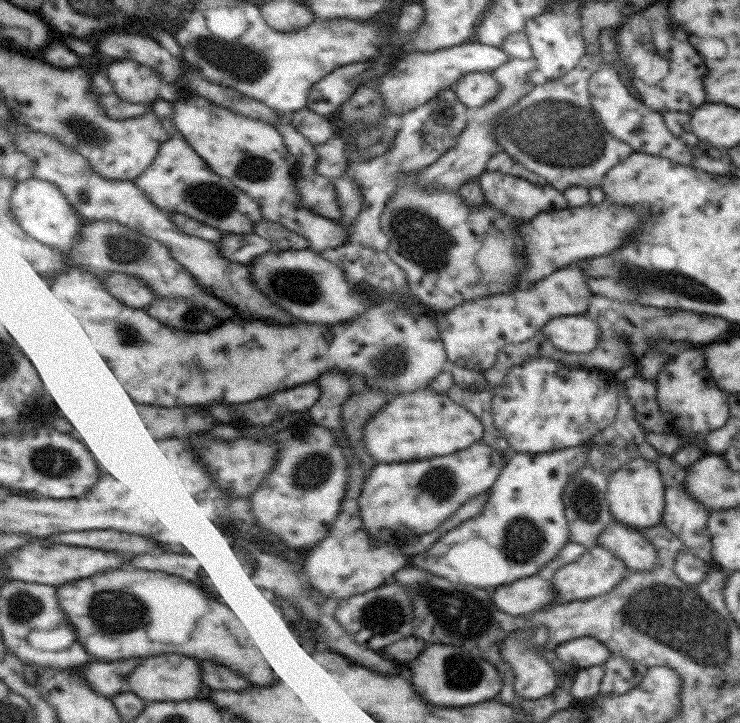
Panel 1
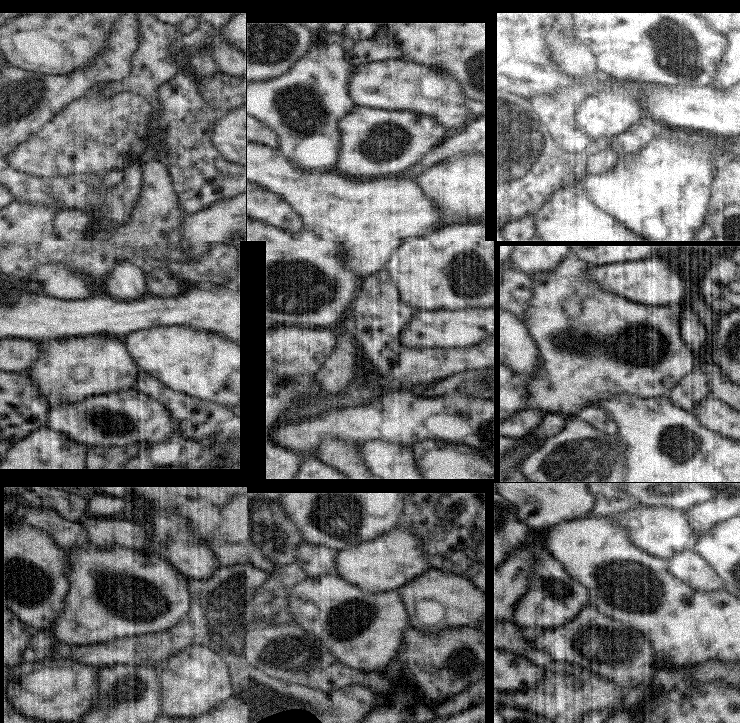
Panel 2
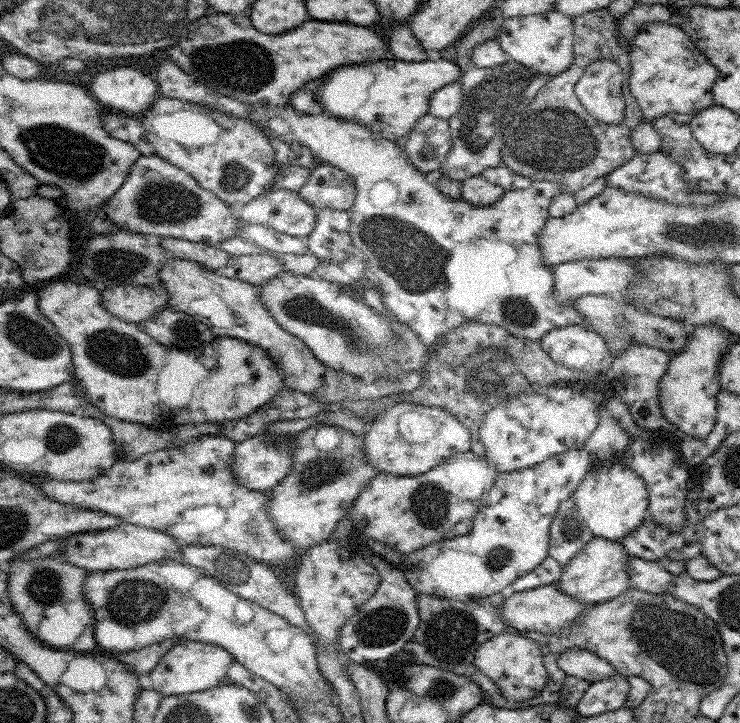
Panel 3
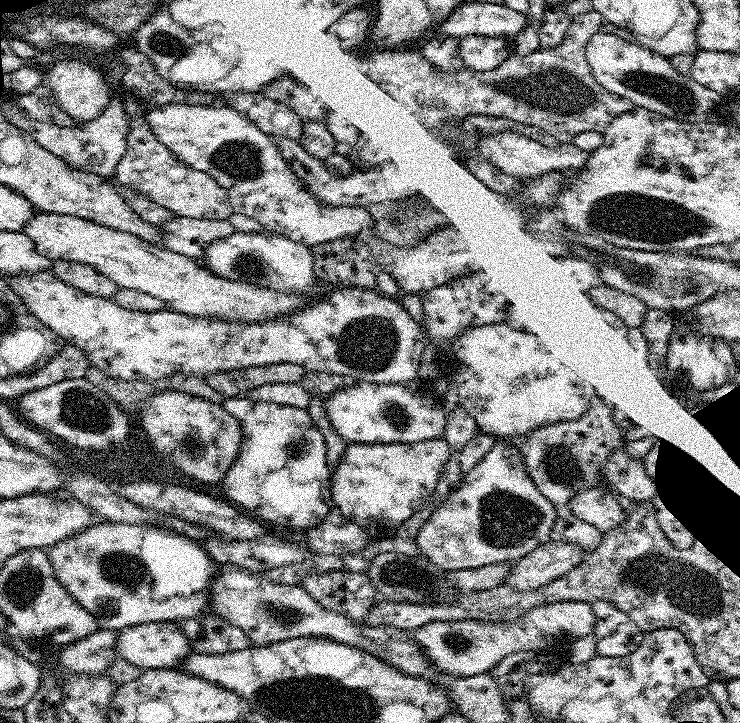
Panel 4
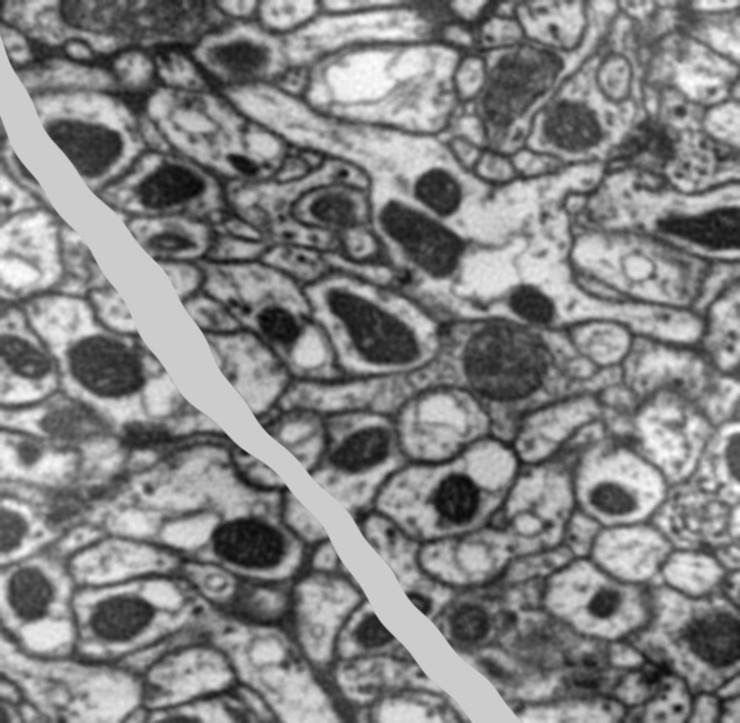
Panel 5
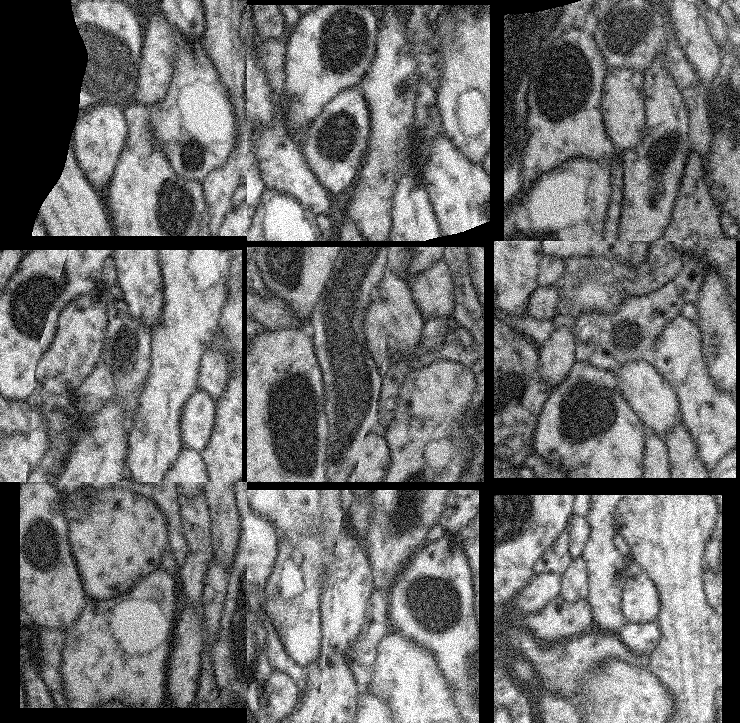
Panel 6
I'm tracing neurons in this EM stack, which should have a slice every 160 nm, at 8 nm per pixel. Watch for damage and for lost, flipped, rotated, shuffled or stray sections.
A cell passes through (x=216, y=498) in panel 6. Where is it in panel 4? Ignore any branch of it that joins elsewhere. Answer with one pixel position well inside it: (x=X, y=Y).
(x=708, y=592)

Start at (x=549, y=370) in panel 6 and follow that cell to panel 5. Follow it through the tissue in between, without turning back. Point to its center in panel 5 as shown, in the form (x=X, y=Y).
(x=694, y=573)

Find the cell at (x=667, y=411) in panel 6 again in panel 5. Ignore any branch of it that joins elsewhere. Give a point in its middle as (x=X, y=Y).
(x=630, y=554)

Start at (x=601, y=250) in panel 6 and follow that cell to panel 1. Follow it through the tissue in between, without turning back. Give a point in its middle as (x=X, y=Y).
(x=682, y=514)

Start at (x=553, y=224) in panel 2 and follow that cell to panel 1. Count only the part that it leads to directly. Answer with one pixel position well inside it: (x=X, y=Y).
(x=636, y=493)

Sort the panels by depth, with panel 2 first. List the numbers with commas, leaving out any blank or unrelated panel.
2, 5, 3, 1, 4, 6

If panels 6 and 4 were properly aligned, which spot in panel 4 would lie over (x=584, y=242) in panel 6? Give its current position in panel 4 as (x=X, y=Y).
(x=687, y=546)

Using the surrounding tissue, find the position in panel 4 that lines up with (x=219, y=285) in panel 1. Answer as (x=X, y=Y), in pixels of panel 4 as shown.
(x=195, y=269)

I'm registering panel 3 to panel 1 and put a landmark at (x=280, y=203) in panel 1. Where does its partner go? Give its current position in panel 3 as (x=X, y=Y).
(x=261, y=218)

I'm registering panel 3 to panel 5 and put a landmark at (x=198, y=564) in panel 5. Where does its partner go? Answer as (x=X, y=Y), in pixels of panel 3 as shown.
(x=215, y=552)

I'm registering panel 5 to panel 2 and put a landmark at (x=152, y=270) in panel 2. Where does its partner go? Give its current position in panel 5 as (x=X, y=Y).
(x=166, y=39)

